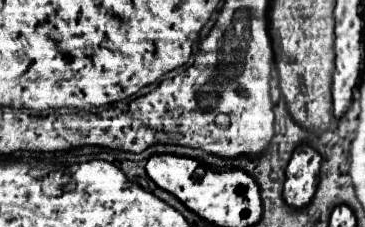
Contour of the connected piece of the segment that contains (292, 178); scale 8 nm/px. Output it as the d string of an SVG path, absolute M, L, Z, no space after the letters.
M301 145L295 149L287 165L287 179L283 189L283 199L291 209L301 211L311 203L319 185L319 167L321 155L313 147Z

